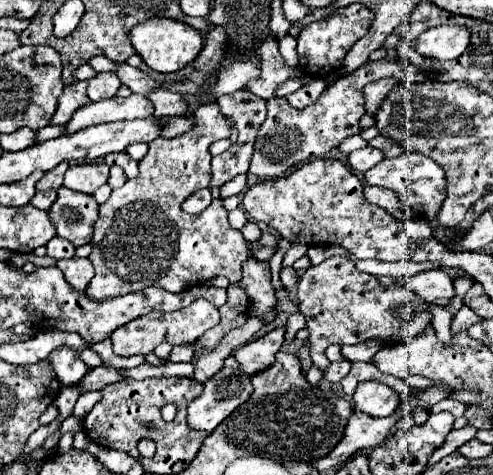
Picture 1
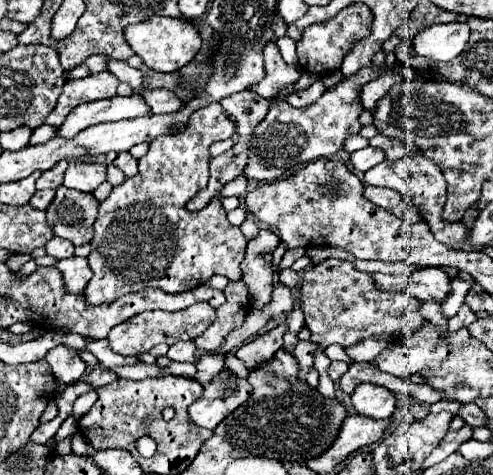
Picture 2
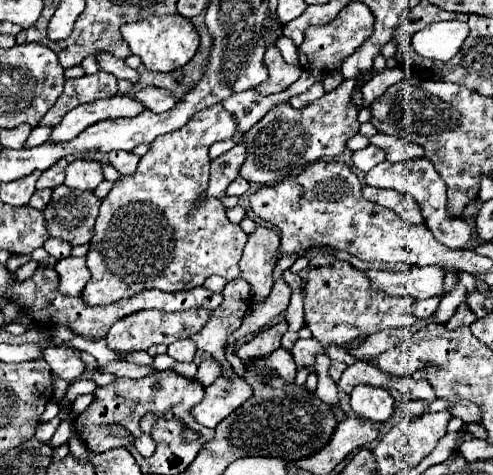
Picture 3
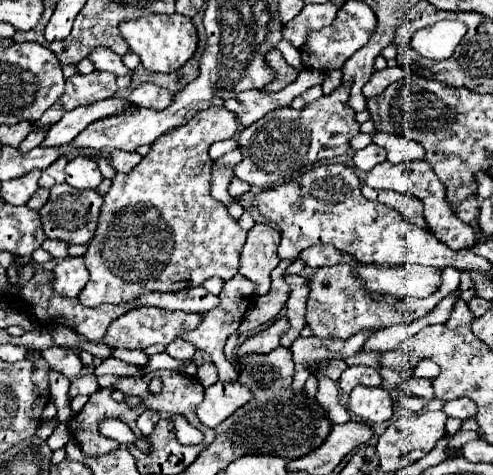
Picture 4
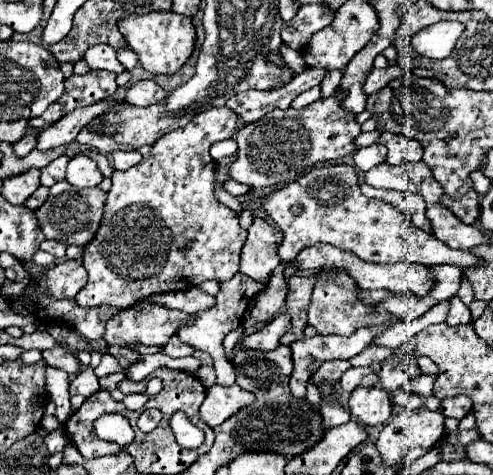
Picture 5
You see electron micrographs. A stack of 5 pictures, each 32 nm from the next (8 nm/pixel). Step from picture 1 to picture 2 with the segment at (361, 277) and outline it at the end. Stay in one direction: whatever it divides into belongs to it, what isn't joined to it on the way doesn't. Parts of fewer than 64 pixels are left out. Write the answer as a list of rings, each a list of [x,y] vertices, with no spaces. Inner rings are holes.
[[[330,258],[324,264],[316,264],[304,272],[300,298],[306,316],[306,328],[312,332],[310,340],[318,344],[318,350],[314,352],[314,368],[319,374],[317,390],[328,400],[336,398],[336,390],[327,371],[331,360],[325,355],[326,346],[350,346],[374,334],[406,334],[414,332],[424,322],[424,318],[416,312],[420,306],[416,298],[408,294],[390,294],[378,290],[370,274],[358,272],[350,262],[338,258]]]

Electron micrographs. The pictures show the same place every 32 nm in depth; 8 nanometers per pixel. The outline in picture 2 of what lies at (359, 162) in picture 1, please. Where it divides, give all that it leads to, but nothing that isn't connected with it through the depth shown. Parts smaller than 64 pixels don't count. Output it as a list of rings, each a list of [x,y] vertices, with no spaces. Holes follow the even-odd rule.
[[[362,148],[362,150],[356,150],[350,154],[350,162],[356,170],[360,172],[368,172],[370,168],[374,168],[376,164],[380,164],[384,160],[384,152],[380,148]]]

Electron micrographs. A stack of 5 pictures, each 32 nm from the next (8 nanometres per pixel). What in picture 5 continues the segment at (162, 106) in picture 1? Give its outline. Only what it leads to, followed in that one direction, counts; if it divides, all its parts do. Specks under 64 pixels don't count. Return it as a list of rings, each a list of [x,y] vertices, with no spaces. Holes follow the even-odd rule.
[[[138,80],[126,88],[124,102],[136,104],[136,106],[150,106],[150,104],[162,102],[166,94],[168,92],[164,92],[154,80]]]

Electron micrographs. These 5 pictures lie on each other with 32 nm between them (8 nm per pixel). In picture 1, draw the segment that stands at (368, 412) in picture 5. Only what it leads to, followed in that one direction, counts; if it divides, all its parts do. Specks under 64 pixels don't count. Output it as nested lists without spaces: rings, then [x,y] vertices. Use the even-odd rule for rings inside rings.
[[[362,382],[354,392],[354,410],[374,418],[390,416],[400,404],[400,396],[380,382]]]

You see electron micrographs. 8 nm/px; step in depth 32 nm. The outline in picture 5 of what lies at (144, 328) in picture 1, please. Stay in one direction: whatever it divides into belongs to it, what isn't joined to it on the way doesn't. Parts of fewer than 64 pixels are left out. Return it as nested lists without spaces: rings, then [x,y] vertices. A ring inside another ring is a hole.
[[[138,300],[130,308],[120,310],[116,316],[112,316],[106,324],[104,340],[112,346],[128,346],[128,344],[144,344],[144,346],[164,346],[172,334],[178,332],[178,328],[188,320],[188,314],[172,308],[164,308],[162,304],[156,304],[152,300]]]

